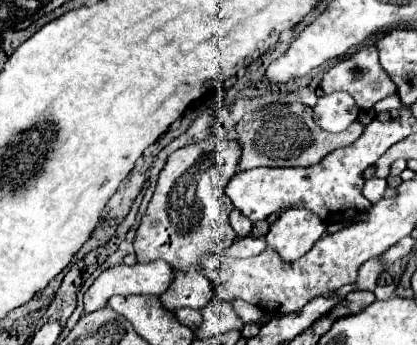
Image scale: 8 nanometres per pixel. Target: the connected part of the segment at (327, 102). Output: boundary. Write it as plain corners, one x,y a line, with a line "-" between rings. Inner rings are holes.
333,92
319,98
313,108
315,122
327,132
343,132
351,122
357,120
359,108
351,94
347,92

